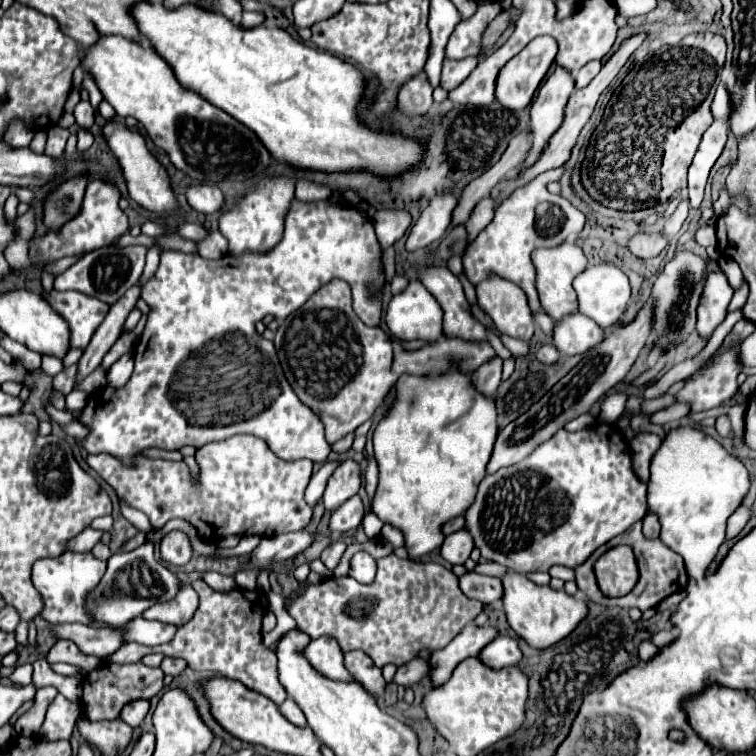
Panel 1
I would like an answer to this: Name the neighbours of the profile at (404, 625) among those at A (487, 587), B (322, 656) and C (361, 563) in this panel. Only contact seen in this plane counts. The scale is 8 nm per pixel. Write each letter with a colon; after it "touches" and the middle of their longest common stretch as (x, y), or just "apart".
A: touches (468, 596)
B: touches (332, 638)
C: touches (363, 582)

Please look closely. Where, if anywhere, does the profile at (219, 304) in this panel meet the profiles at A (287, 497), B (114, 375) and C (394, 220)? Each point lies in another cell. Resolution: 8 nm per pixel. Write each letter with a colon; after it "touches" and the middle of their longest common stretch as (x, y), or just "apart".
A: touches (266, 444)
B: touches (132, 370)
C: touches (375, 234)

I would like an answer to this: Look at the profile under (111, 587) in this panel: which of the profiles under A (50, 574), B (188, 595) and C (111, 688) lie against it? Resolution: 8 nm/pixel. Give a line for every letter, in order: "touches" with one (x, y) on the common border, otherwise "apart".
A: touches (89, 596)
B: touches (164, 602)
C: apart

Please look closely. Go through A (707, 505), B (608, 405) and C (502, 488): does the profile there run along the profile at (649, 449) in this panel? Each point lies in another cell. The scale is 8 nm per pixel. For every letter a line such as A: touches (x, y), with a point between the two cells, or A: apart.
A: touches (651, 460)
B: apart
C: touches (632, 467)

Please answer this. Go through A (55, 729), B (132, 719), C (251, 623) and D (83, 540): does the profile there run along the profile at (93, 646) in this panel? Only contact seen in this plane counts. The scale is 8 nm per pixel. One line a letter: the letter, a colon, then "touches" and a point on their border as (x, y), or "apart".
A: apart
B: apart
C: touches (113, 652)
D: apart

